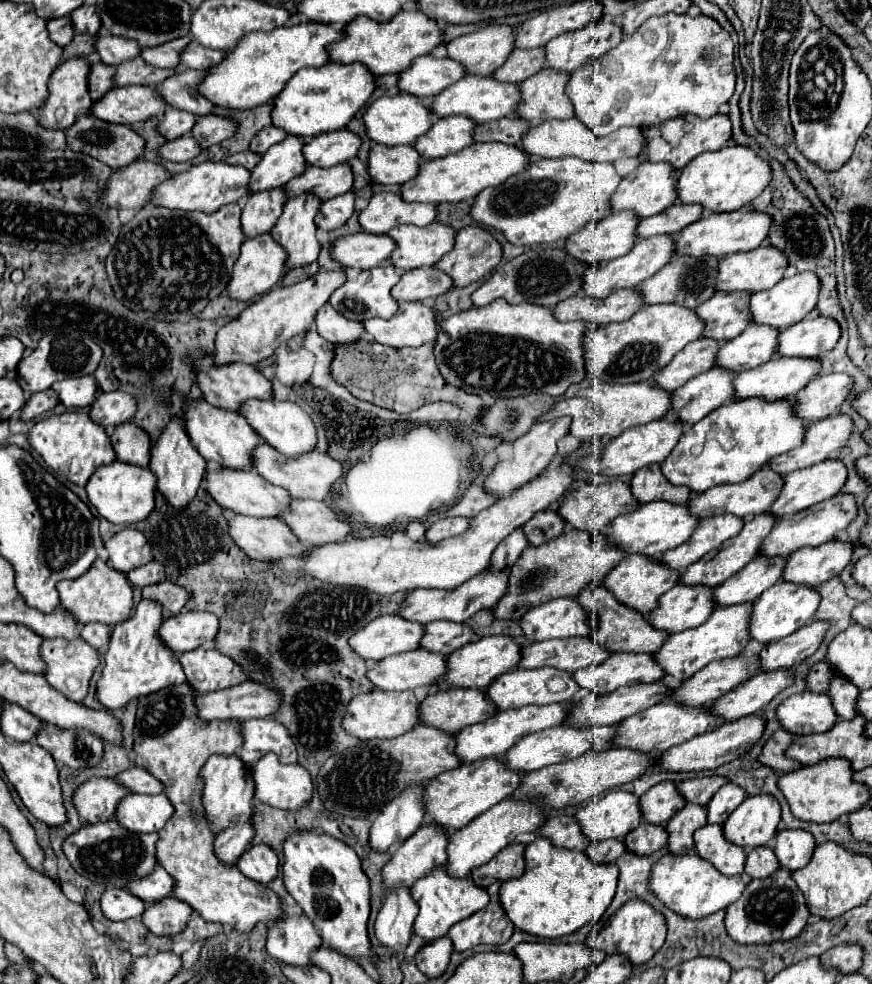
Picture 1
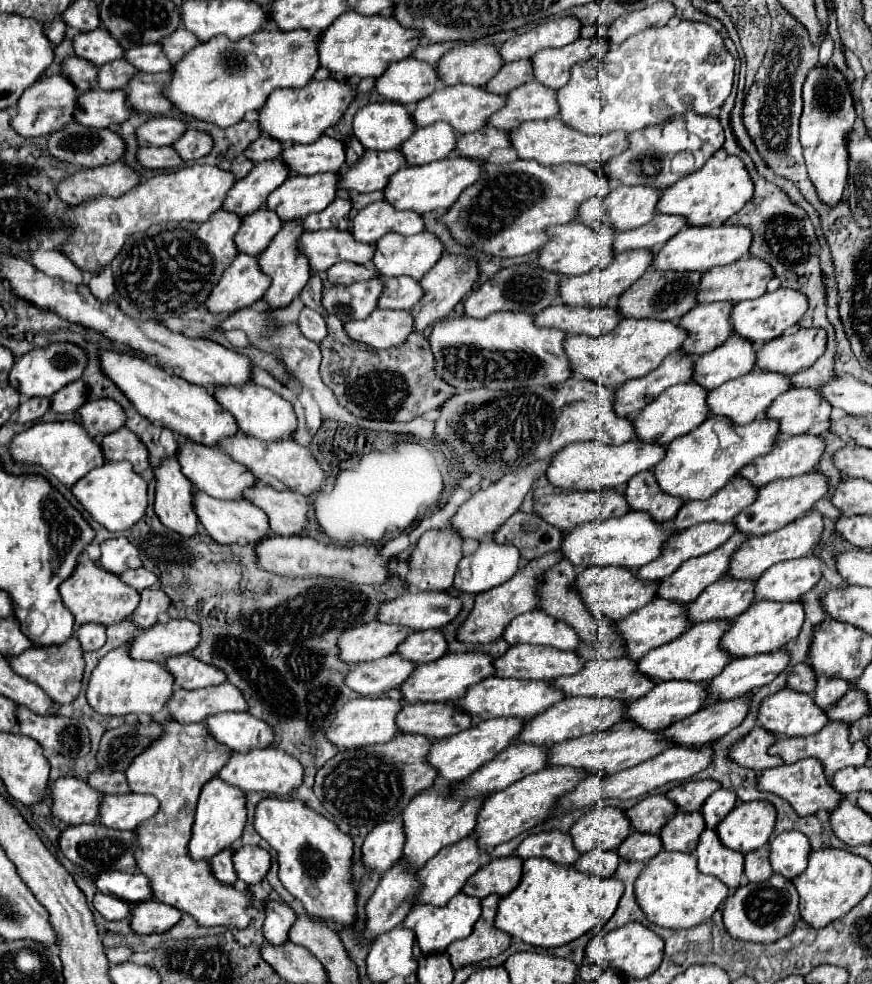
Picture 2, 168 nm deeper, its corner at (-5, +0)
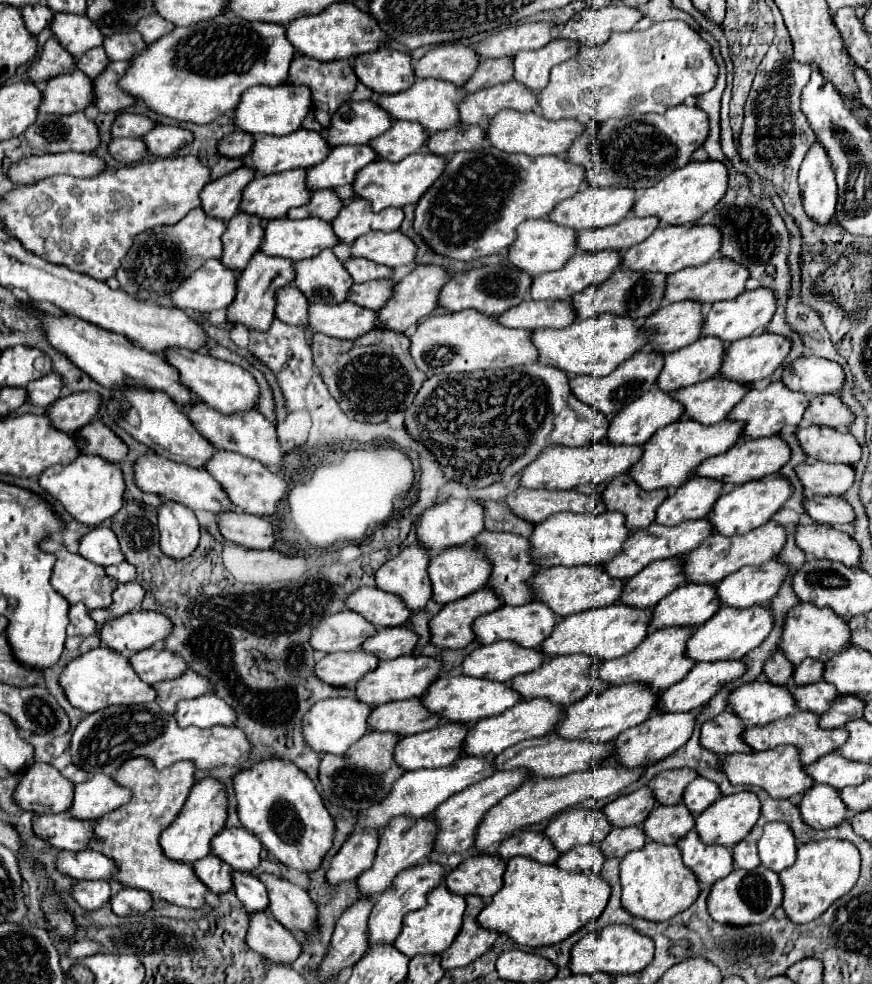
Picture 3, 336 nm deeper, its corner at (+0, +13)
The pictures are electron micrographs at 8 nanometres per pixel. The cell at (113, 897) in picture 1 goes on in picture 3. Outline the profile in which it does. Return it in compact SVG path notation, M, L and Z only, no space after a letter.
M80 880L74 888L74 900L86 908L86 910L98 910L110 900L110 884L108 882L90 882L90 880Z

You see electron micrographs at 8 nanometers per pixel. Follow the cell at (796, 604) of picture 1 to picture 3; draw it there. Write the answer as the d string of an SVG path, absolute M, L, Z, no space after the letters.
M722 606L716 616L712 616L704 626L700 626L694 636L688 640L688 656L696 662L716 662L716 660L736 660L744 658L748 652L758 648L774 628L774 612L770 606L752 606L752 608L728 608Z

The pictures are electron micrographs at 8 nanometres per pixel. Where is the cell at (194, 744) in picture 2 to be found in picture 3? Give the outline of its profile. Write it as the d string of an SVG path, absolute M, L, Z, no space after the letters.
M144 756L126 760L120 766L114 780L120 786L130 788L134 796L124 808L118 808L116 812L102 816L96 822L96 832L100 832L100 840L104 840L98 852L104 852L104 856L112 858L118 864L120 872L116 874L116 880L120 880L120 884L146 890L154 898L166 900L170 904L198 910L206 906L206 894L210 892L208 886L196 878L196 872L190 864L170 860L168 856L164 856L158 842L160 834L180 814L190 794L190 788L194 786L194 772L196 772L194 762L180 762L164 770L158 770L152 764L152 760Z

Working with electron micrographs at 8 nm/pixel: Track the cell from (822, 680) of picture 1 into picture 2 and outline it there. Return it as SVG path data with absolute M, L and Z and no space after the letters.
M805 663L795 665L793 671L787 677L787 687L793 689L793 691L811 695L813 689L815 689L815 673L813 673L813 669L809 665L805 665Z

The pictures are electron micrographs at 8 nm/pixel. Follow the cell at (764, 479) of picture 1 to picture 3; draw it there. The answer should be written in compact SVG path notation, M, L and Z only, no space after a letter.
M692 478L680 486L676 494L668 496L656 510L656 522L664 526L676 526L684 520L700 520L712 512L712 504L720 498L724 484L714 478Z

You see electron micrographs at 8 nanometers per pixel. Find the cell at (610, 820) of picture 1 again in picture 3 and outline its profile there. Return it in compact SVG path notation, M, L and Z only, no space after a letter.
M572 808L552 820L544 834L554 842L558 852L568 852L578 844L600 844L610 830L612 824L602 810Z

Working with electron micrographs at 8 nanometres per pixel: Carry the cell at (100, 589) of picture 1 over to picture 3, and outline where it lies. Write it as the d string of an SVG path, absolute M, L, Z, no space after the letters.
M44 540L42 542L42 548L46 552L52 552L56 556L56 564L54 564L54 572L52 572L52 588L62 594L70 604L78 604L78 602L84 602L90 610L96 610L96 608L108 608L112 606L112 592L116 590L118 582L112 580L102 566L78 556L78 554L72 554L66 550L66 546L58 540Z

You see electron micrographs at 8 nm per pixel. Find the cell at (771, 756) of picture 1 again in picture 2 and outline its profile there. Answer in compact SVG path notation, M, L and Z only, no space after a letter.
M755 725L741 741L729 747L729 759L735 761L741 767L753 769L753 771L765 771L771 767L779 767L783 761L781 757L767 755L767 747L775 741L771 733L767 733L763 727Z

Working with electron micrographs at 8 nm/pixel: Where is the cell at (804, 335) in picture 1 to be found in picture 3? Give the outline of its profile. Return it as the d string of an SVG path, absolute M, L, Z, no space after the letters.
M762 332L748 336L748 340L736 340L726 348L720 376L754 384L772 372L786 360L792 350L792 340L780 334Z

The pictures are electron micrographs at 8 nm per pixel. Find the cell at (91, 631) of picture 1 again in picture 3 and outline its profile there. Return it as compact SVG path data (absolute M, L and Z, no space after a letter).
M84 604L70 606L68 618L70 618L68 636L92 636L98 630L96 622L90 618L90 610Z

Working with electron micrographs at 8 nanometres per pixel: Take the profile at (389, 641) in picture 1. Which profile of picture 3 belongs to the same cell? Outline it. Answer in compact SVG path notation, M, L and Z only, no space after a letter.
M344 610L324 618L312 634L312 648L316 648L320 654L332 654L362 648L366 638L376 634L376 626L364 620L364 616L358 612Z

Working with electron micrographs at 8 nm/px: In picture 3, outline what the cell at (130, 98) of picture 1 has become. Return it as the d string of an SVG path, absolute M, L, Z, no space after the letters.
M78 68L70 74L48 80L42 92L42 112L72 114L94 106L94 82Z

